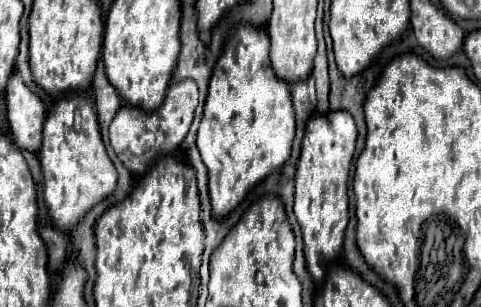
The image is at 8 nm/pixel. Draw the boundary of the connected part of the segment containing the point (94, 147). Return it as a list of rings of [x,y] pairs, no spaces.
[[[69,95],[63,97],[55,103],[53,111],[49,113],[47,121],[45,121],[45,129],[43,129],[43,147],[39,151],[39,161],[41,161],[41,169],[43,169],[43,197],[45,203],[49,207],[49,217],[55,223],[57,229],[61,231],[71,231],[73,227],[79,225],[79,221],[99,203],[103,201],[107,195],[111,195],[117,187],[117,171],[113,161],[109,159],[101,133],[99,133],[99,123],[97,123],[97,115],[95,115],[95,107],[91,103],[91,99]]]

